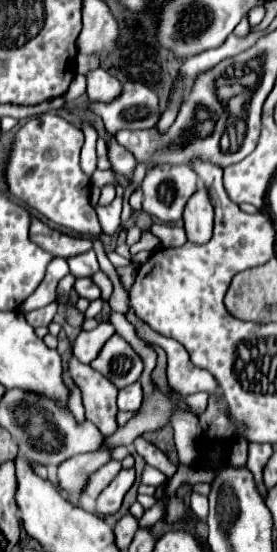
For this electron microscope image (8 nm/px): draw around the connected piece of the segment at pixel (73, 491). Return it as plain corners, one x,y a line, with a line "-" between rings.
99,450
95,454
81,454
65,460
59,464
59,486
67,492
67,500
71,504
79,504
79,494
83,490
83,482
87,482
87,474
95,472
99,466
107,464
111,458
105,450

